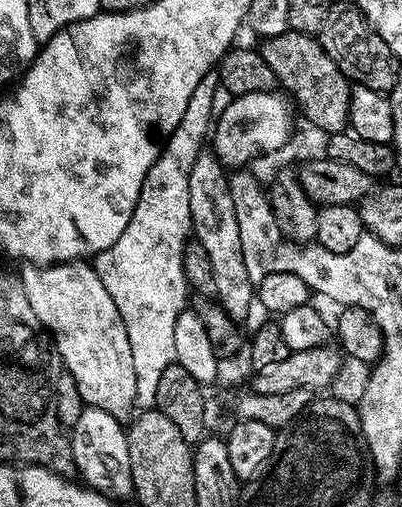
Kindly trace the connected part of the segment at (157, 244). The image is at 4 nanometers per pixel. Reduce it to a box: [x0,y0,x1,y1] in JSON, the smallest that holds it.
[98,73,218,410]

